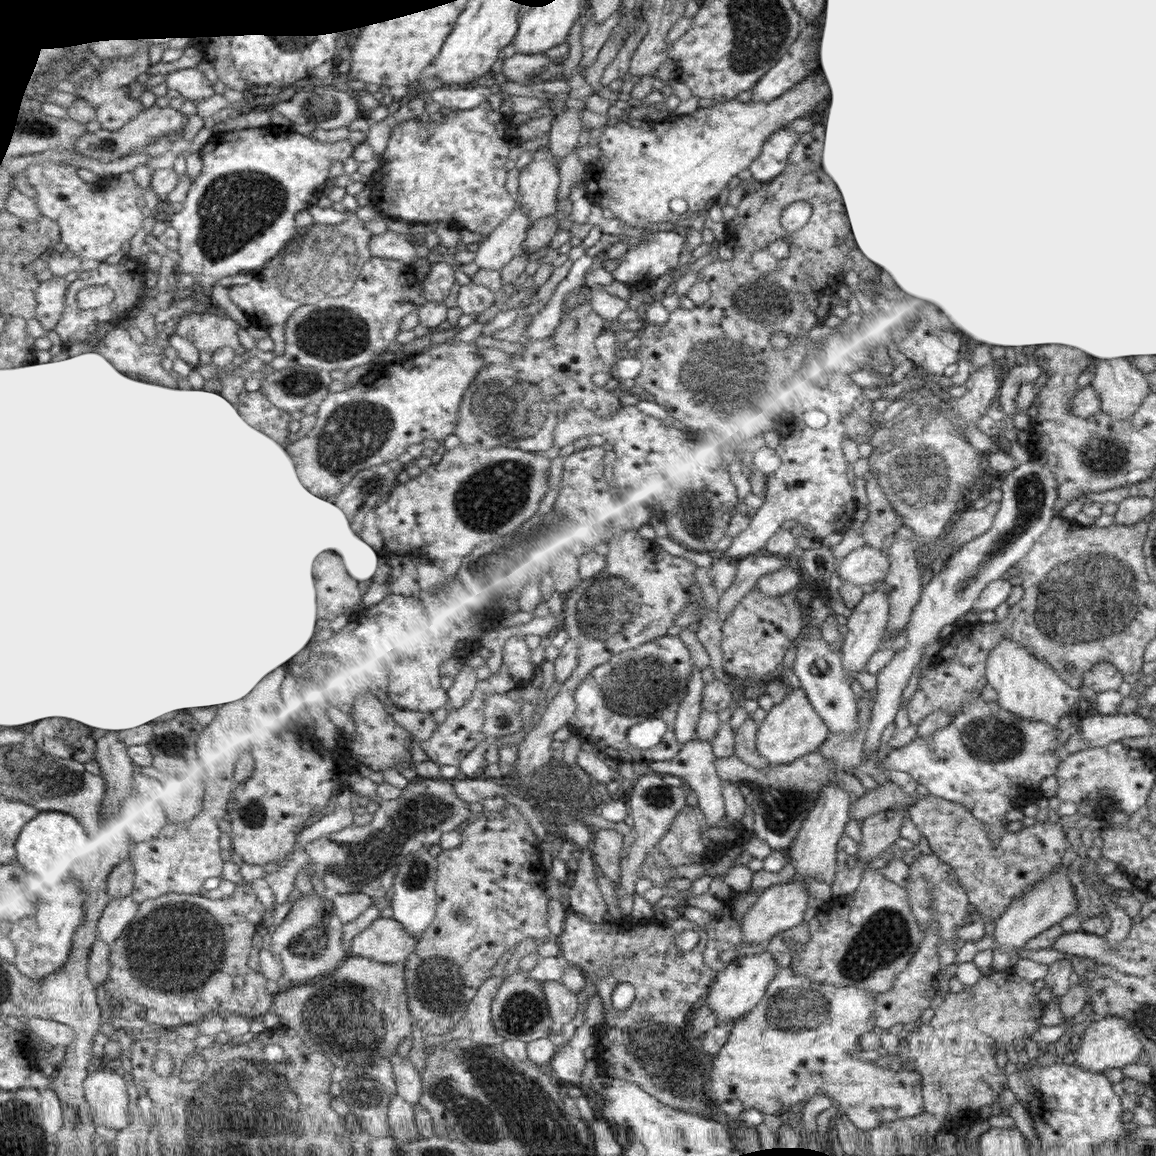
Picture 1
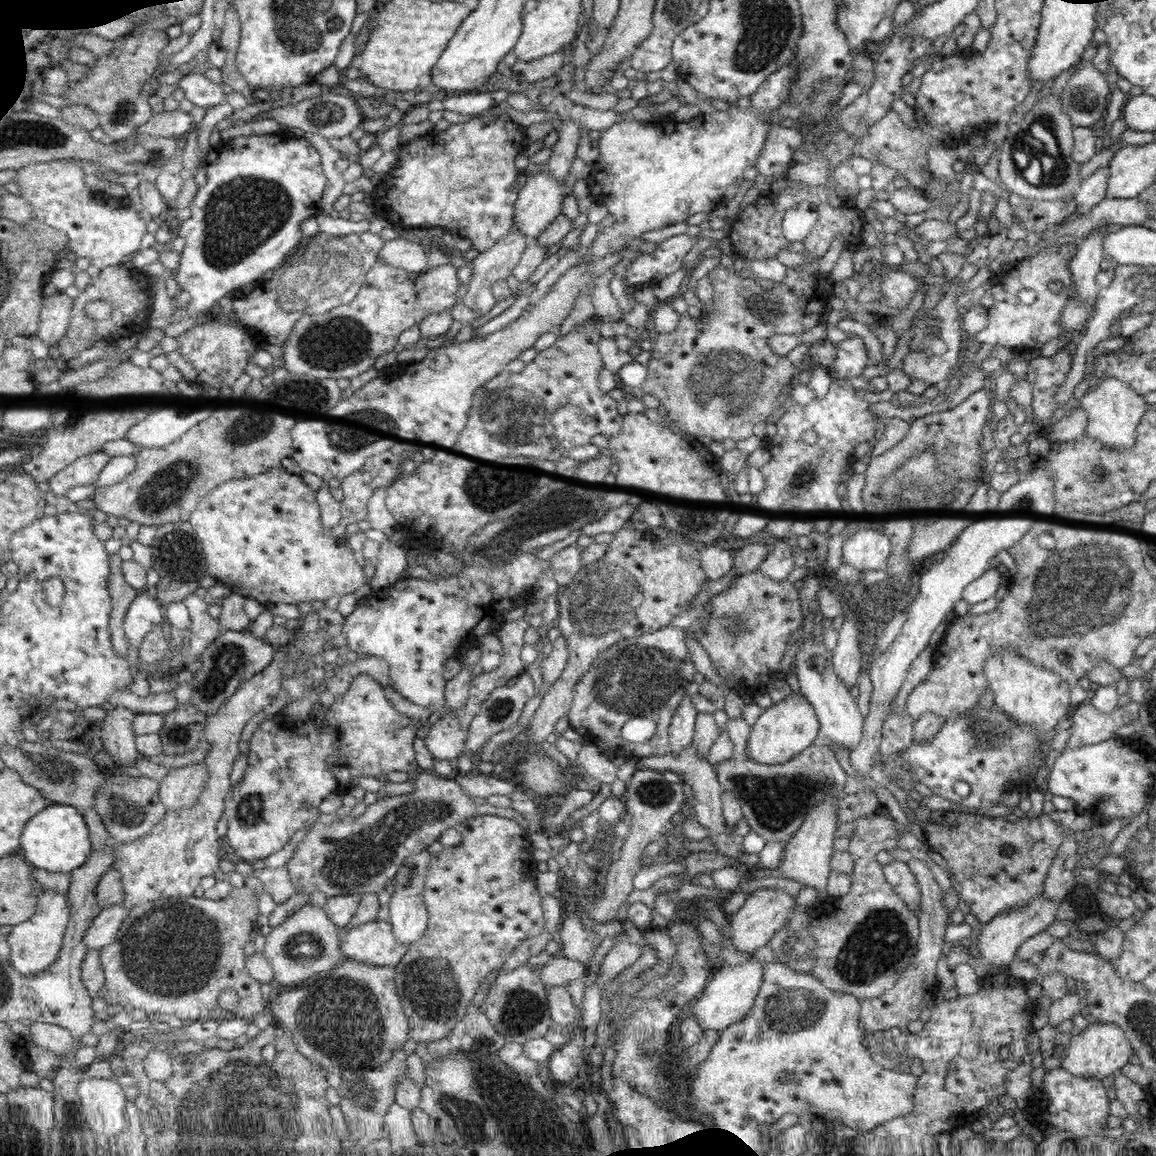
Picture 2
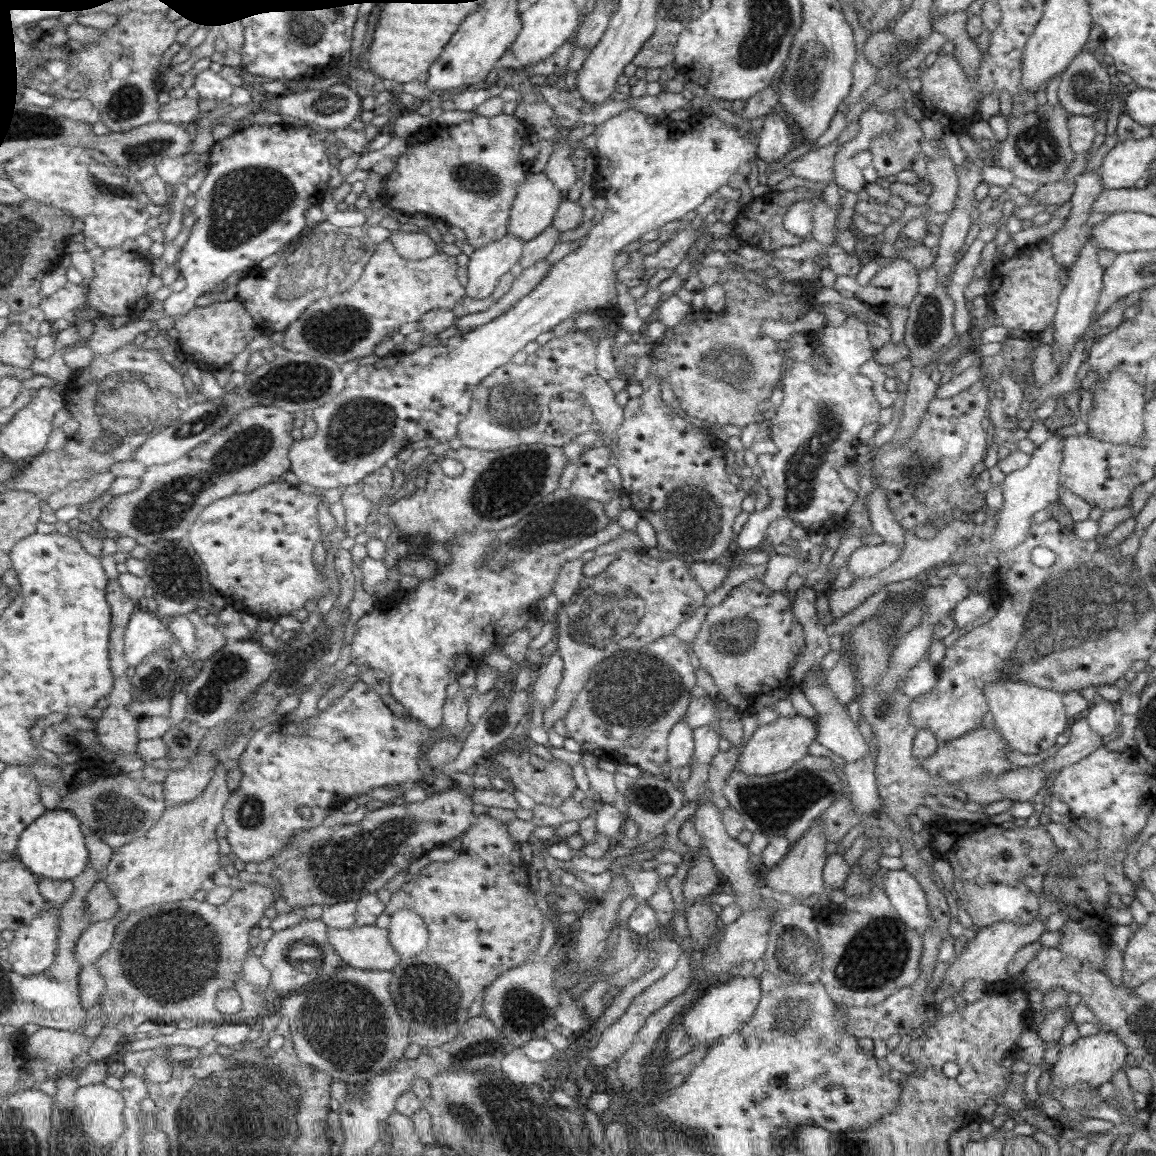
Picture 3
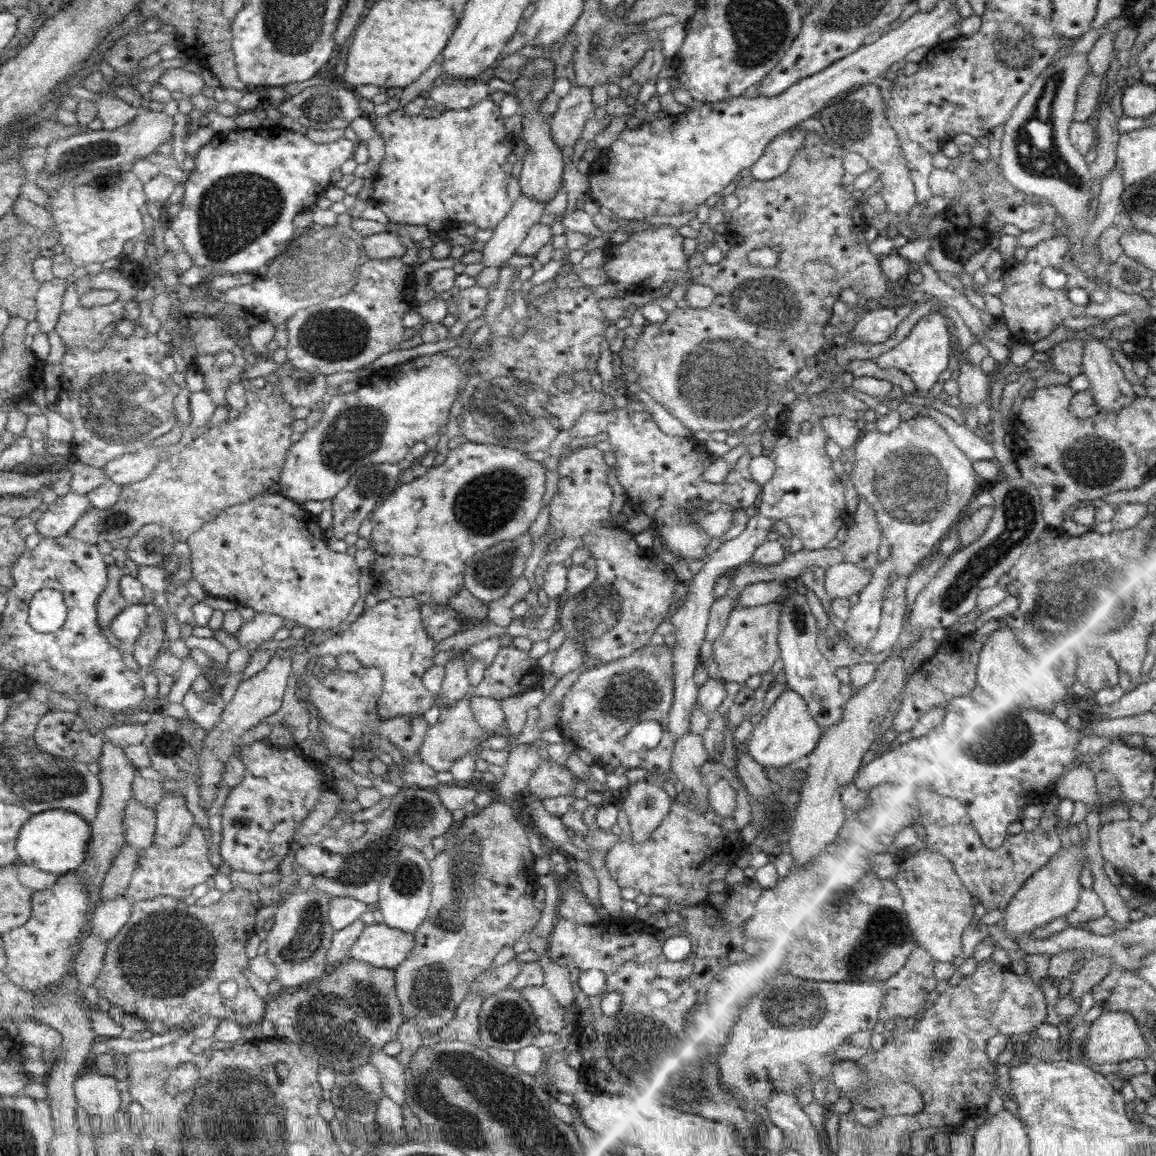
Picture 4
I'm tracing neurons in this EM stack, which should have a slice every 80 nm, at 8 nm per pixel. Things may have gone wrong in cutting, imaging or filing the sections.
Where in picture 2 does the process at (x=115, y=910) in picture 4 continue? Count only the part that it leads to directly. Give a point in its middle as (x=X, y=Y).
(x=104, y=931)

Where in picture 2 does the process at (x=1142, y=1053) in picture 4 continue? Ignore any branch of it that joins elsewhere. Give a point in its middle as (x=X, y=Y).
(x=1101, y=1050)

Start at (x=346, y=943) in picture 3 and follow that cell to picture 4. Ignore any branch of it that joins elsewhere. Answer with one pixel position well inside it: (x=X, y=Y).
(x=381, y=945)

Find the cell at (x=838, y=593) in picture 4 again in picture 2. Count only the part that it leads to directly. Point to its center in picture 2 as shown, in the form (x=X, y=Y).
(x=865, y=551)

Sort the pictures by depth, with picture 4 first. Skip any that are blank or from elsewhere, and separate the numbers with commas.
4, 1, 2, 3

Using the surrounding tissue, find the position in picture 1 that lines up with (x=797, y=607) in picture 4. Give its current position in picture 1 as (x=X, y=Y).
(x=806, y=600)

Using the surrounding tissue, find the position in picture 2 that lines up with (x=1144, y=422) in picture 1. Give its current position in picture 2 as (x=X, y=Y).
(x=1137, y=439)

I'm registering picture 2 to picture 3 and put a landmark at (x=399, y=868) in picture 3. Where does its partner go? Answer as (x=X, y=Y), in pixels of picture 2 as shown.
(x=400, y=862)

